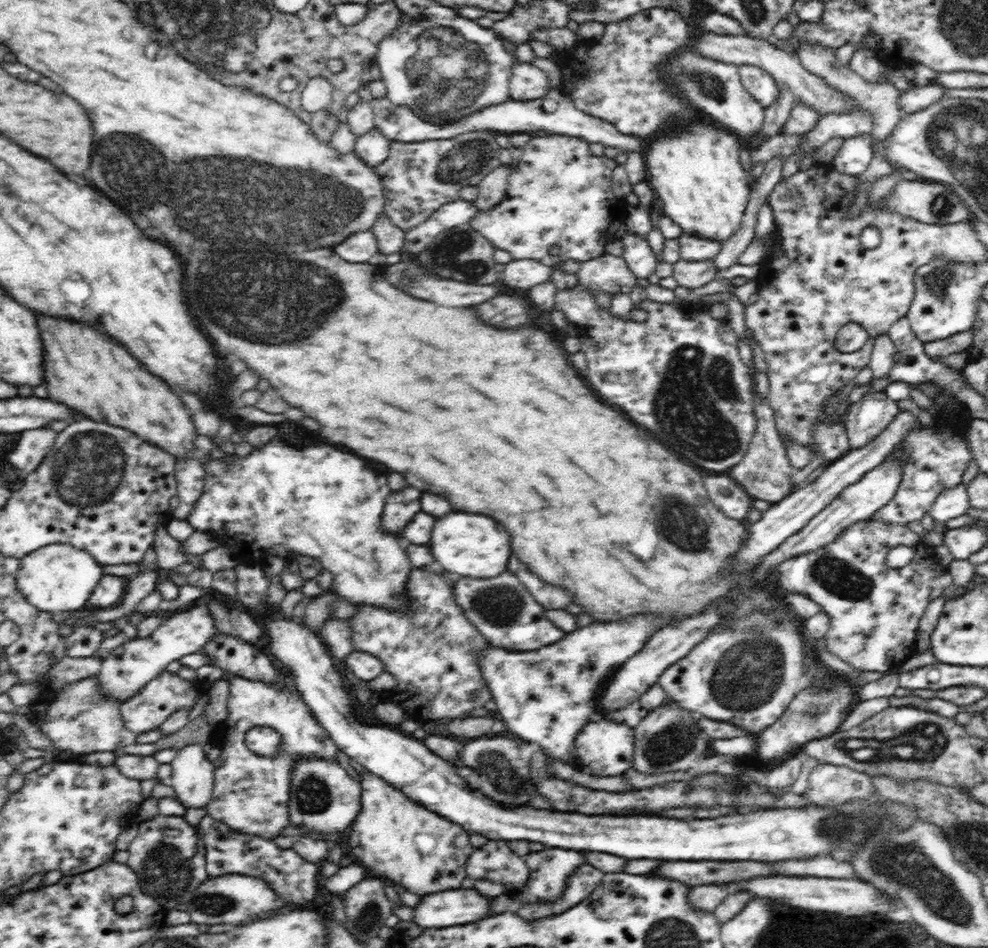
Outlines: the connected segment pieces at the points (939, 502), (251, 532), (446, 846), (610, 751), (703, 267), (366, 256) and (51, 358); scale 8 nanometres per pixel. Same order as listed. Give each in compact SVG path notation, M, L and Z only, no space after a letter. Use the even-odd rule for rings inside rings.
M960 484L941 493L930 508L928 516L939 523L946 523L952 518L966 515L970 508L967 486Z
M274 438L272 442L266 443L263 448L254 449L247 457L237 457L236 455L228 456L227 461L218 461L218 459L210 459L208 463L202 464L206 471L204 478L204 493L202 497L196 502L191 516L186 519L194 530L201 530L211 533L216 541L220 542L220 547L226 548L231 556L238 562L238 564L261 564L267 556L284 556L284 554L302 554L304 556L311 556L320 561L322 569L326 569L333 575L331 589L354 604L367 604L378 607L388 607L391 610L408 610L407 596L405 595L405 584L409 573L412 572L412 564L408 560L408 554L400 548L398 544L398 536L390 534L381 527L381 519L386 505L386 494L388 494L388 478L382 474L376 474L368 468L368 464L364 460L360 460L354 454L346 454L340 450L334 450L328 444L310 444L302 450L296 450L292 446L286 446L284 442L280 442L278 438Z
M368 772L360 773L362 787L362 806L354 822L350 824L350 846L352 854L370 870L369 874L388 878L391 884L400 884L405 890L414 892L418 896L434 894L444 890L458 890L461 888L462 880L467 877L466 862L468 856L472 854L472 844L470 843L470 833L455 822L450 822L447 818L424 808L421 804L410 800L401 790L394 788L385 780Z
M605 719L587 722L576 735L573 754L583 773L592 776L618 776L633 767L634 731L626 723L614 723Z
M713 259L710 260L682 260L673 264L673 277L678 286L684 286L694 290L694 288L702 288L704 284L717 279L717 269L713 263Z
M370 230L356 232L354 236L348 236L334 250L340 258L344 258L346 262L354 262L354 264L368 262L372 256L379 253L377 238Z
M38 316L38 328L44 349L44 380L52 402L73 408L82 419L125 428L175 459L192 452L199 423L168 384L150 376L130 352L106 334L82 324Z

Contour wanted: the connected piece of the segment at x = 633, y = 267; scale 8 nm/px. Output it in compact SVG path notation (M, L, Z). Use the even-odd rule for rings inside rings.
M626 234L623 242L623 258L636 279L648 279L655 274L657 255L650 249L646 238L636 234Z

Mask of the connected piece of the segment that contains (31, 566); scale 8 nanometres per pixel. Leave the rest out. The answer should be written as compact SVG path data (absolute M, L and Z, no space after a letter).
M50 544L20 559L16 584L23 597L42 612L74 612L88 609L86 602L104 572L88 552L68 544Z

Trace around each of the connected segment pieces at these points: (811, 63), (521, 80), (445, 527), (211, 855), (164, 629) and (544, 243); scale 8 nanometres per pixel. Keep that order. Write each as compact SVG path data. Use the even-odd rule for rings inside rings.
M803 43L802 47L796 50L796 53L801 61L801 64L815 76L822 78L826 85L850 95L850 97L856 99L860 106L864 108L873 117L873 130L870 132L874 140L882 142L886 140L892 130L896 126L897 122L902 118L903 113L897 104L897 100L901 95L900 90L896 88L892 83L882 82L879 84L871 84L863 80L856 72L850 69L849 64L842 66L838 64L834 49L828 49L828 47L822 47L822 45L812 45L812 43Z
M516 62L509 80L509 98L512 100L536 100L551 90L549 78L540 68Z
M450 512L444 518L436 520L432 540L432 556L448 572L472 578L494 578L502 574L510 558L510 536L500 524L488 516L476 516L466 512Z
M204 816L197 826L197 835L205 846L206 870L209 878L228 874L253 876L270 884L273 892L290 904L306 904L316 898L320 882L319 865L308 862L293 848L282 849L273 840L256 834L236 832L223 821Z
M194 606L191 609L177 612L168 618L148 638L137 638L124 642L116 650L112 650L101 662L97 683L101 694L108 700L126 703L134 694L140 692L150 680L166 671L166 666L186 654L200 653L200 650L218 634L214 626L214 618L205 606Z
M560 134L535 137L523 146L523 154L512 164L506 194L490 210L481 210L471 225L492 243L495 250L506 250L511 260L538 260L548 267L560 266L565 259L586 262L605 254L604 246L615 236L610 232L616 218L624 214L624 202L612 191L615 159L590 153L586 141ZM551 246L559 246L559 255L550 255Z

